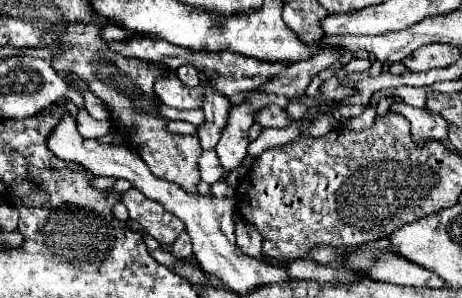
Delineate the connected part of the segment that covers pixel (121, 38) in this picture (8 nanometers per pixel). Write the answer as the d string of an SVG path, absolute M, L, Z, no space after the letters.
M113 24L107 25L106 29L102 31L102 35L104 35L104 39L108 43L124 43L124 41L136 37L136 35L130 35L130 31L126 31L126 29Z

